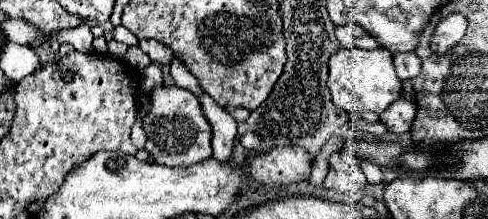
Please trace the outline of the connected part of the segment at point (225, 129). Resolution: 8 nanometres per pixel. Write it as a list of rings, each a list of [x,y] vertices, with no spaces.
[[[201,93],[197,95],[197,99],[213,131],[213,139],[211,139],[213,157],[217,157],[219,161],[229,161],[233,151],[233,139],[237,135],[235,119],[223,107],[219,107],[211,95]]]

